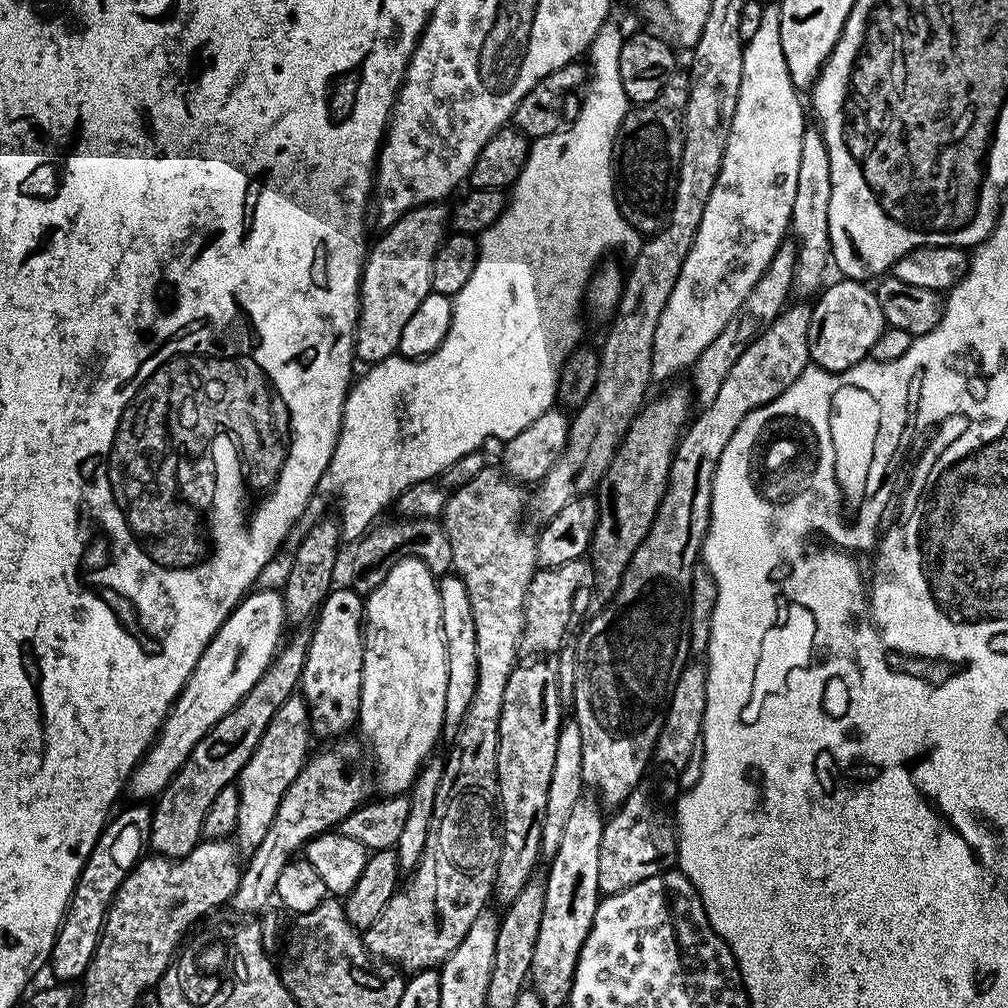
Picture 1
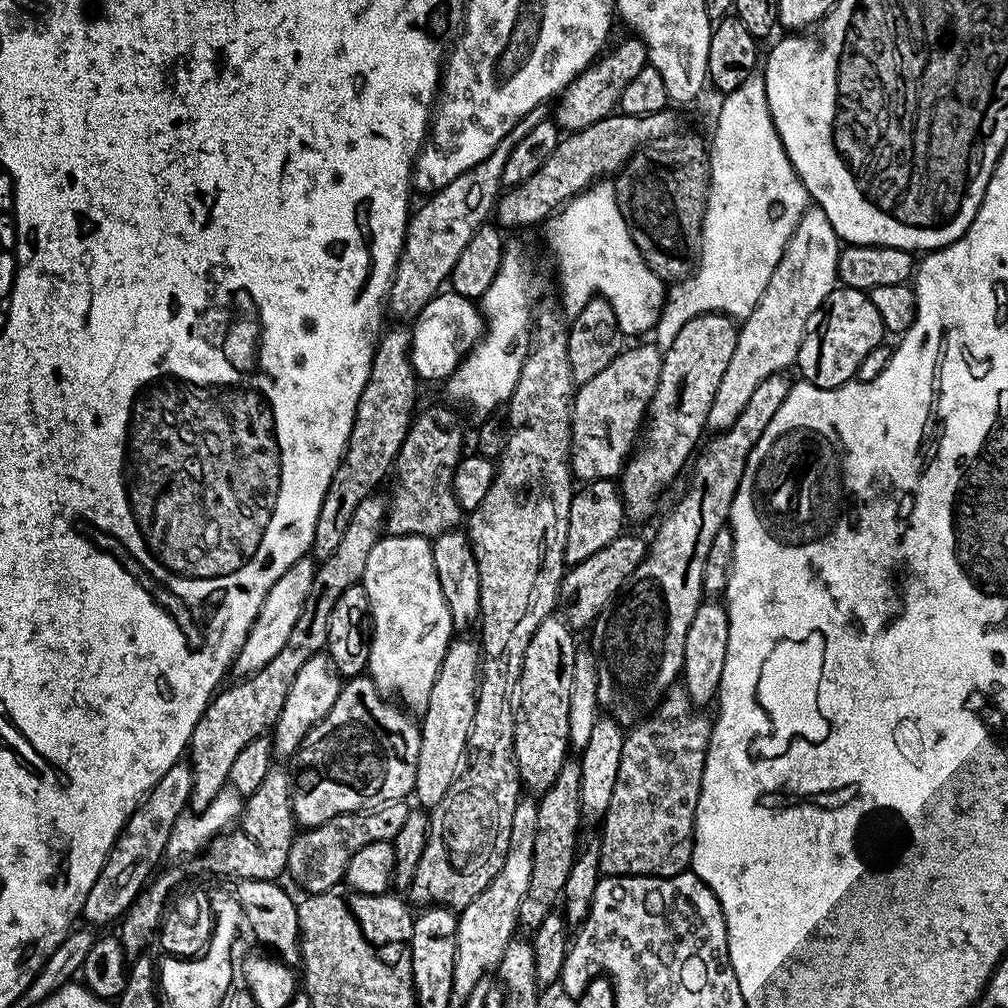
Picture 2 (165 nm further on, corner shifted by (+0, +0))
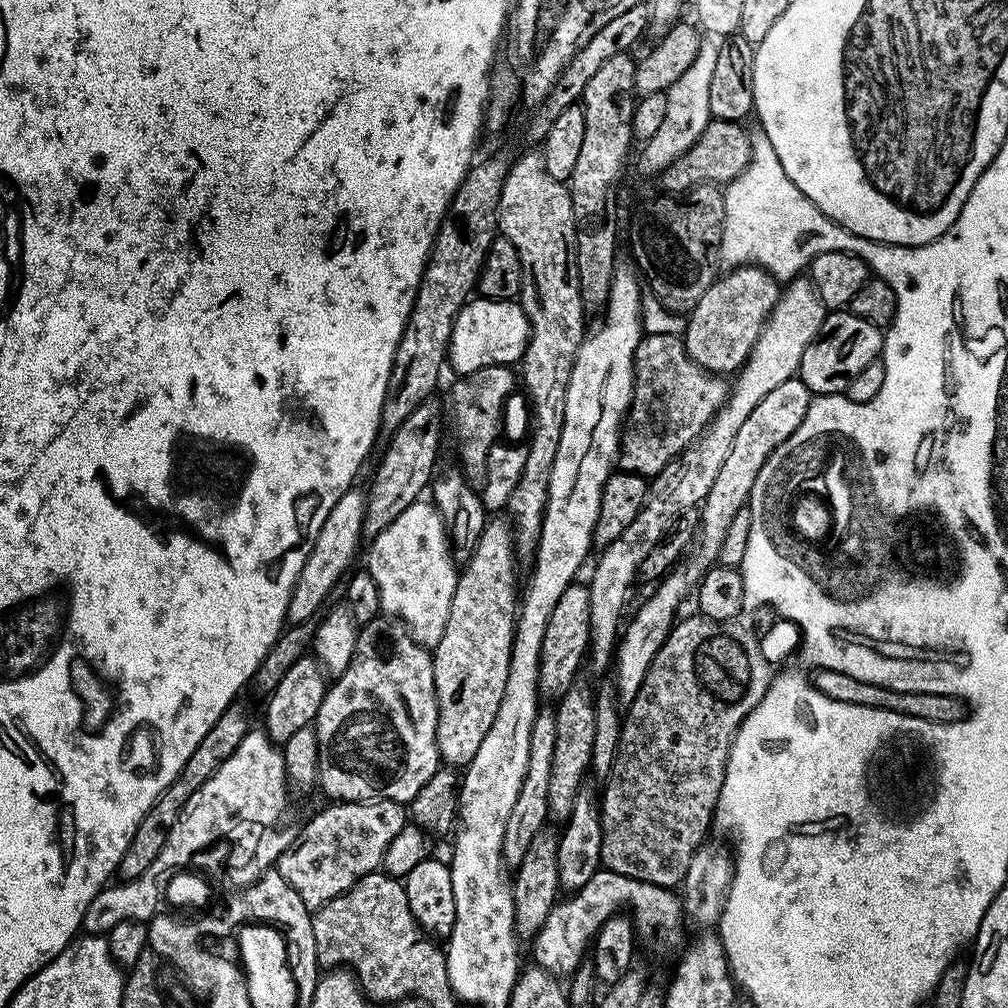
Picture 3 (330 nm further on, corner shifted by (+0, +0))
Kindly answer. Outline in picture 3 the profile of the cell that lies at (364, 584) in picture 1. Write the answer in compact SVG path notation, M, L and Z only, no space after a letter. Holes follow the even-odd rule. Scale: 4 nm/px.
M491 364L482 366L482 370L474 370L470 374L456 378L452 384L452 393L446 400L446 408L452 411L452 424L456 427L456 448L460 451L460 460L464 476L469 486L483 489L486 482L486 462L490 454L490 446L501 439L500 423L504 420L504 399L518 384L518 376L507 364Z

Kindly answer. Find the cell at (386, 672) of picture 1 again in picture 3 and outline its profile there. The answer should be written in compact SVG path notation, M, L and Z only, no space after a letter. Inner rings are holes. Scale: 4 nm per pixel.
M421 498L415 504L406 506L386 530L371 537L372 549L368 552L366 570L374 578L380 595L380 607L403 622L414 639L423 648L432 650L442 638L442 630L446 630L446 618L450 618L450 602L456 589L457 565L452 559L452 550L448 542L448 529L444 527L444 519L435 503Z

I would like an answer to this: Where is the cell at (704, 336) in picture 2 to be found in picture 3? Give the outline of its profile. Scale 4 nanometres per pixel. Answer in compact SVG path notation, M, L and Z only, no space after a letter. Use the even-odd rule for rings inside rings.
M754 264L733 267L724 273L717 275L692 311L687 313L682 333L693 362L713 374L735 373L743 368L782 291L781 285L767 270Z

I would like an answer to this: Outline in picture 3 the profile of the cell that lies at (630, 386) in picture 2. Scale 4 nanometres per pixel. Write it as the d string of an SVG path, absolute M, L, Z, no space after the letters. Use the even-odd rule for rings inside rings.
M670 334L641 335L634 365L634 399L622 428L618 464L623 471L651 478L692 445L728 399L730 384L723 375L707 372L690 358L683 339Z

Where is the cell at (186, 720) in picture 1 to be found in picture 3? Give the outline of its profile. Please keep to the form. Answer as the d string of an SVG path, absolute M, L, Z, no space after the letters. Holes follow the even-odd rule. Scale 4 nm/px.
M356 491L344 492L342 498L334 502L330 514L326 514L326 522L322 522L322 530L318 530L318 538L302 566L302 574L298 574L298 582L290 598L288 620L292 624L309 623L325 607L324 599L335 590L336 583L340 579L341 583L346 573L353 567L352 559L355 558L356 551L360 548L360 540L362 541L364 536L364 505L366 503L365 493Z

